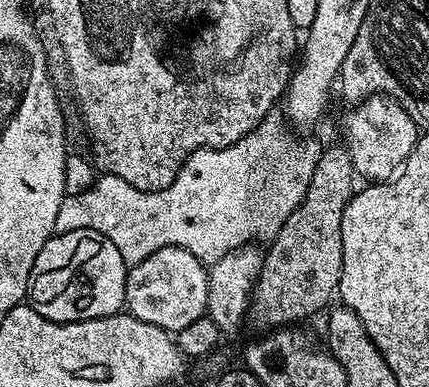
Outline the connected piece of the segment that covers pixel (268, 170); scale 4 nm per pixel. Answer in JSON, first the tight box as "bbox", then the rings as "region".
{"bbox":[56,110,321,266],"region":[[[272,110],[248,136],[229,146],[197,149],[183,163],[183,169],[173,183],[156,192],[137,190],[129,186],[125,178],[100,175],[84,193],[64,196],[61,210],[57,210],[56,233],[78,228],[97,230],[105,234],[113,246],[117,246],[121,258],[129,266],[145,262],[149,254],[165,246],[189,250],[189,254],[193,254],[202,264],[210,266],[241,246],[274,240],[285,218],[289,218],[289,214],[293,214],[305,198],[321,153],[321,144],[315,140],[298,140],[288,121],[280,113],[279,116],[278,111]]]}

